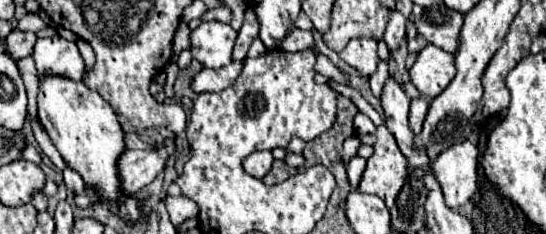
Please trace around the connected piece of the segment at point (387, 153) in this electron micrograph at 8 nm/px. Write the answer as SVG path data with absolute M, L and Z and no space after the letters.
M379 125L375 135L375 153L367 159L367 167L359 181L359 191L377 195L387 207L393 207L397 193L405 185L407 159L403 157L393 133L389 133L385 125Z

